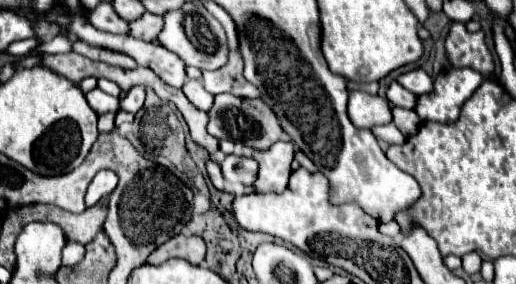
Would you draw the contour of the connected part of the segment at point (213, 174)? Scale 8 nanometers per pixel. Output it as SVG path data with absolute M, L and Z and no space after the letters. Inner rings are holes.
M208 160L206 166L208 166L208 176L210 176L214 188L224 190L224 176L222 176L222 172L220 172L220 166L218 166L216 162L212 162L212 160Z

